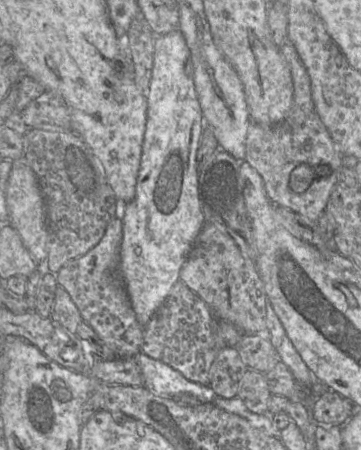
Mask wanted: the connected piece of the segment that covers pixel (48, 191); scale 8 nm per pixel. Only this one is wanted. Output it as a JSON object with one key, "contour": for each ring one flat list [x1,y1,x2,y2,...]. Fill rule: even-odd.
{"contour":[[29,128,22,136,21,159,36,175,44,200,47,226,45,262,50,272,56,274,68,261,83,256,96,246,110,221,122,219,122,204,109,185,99,159,76,133]]}

